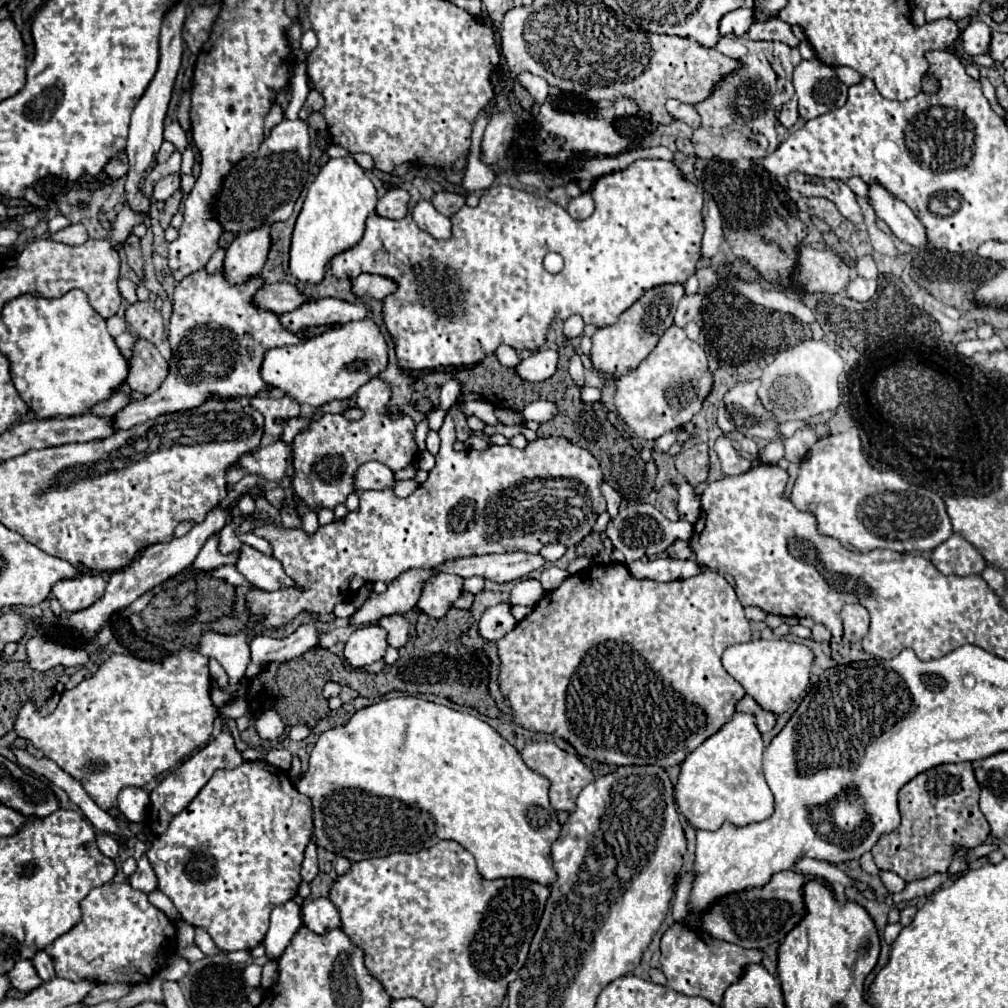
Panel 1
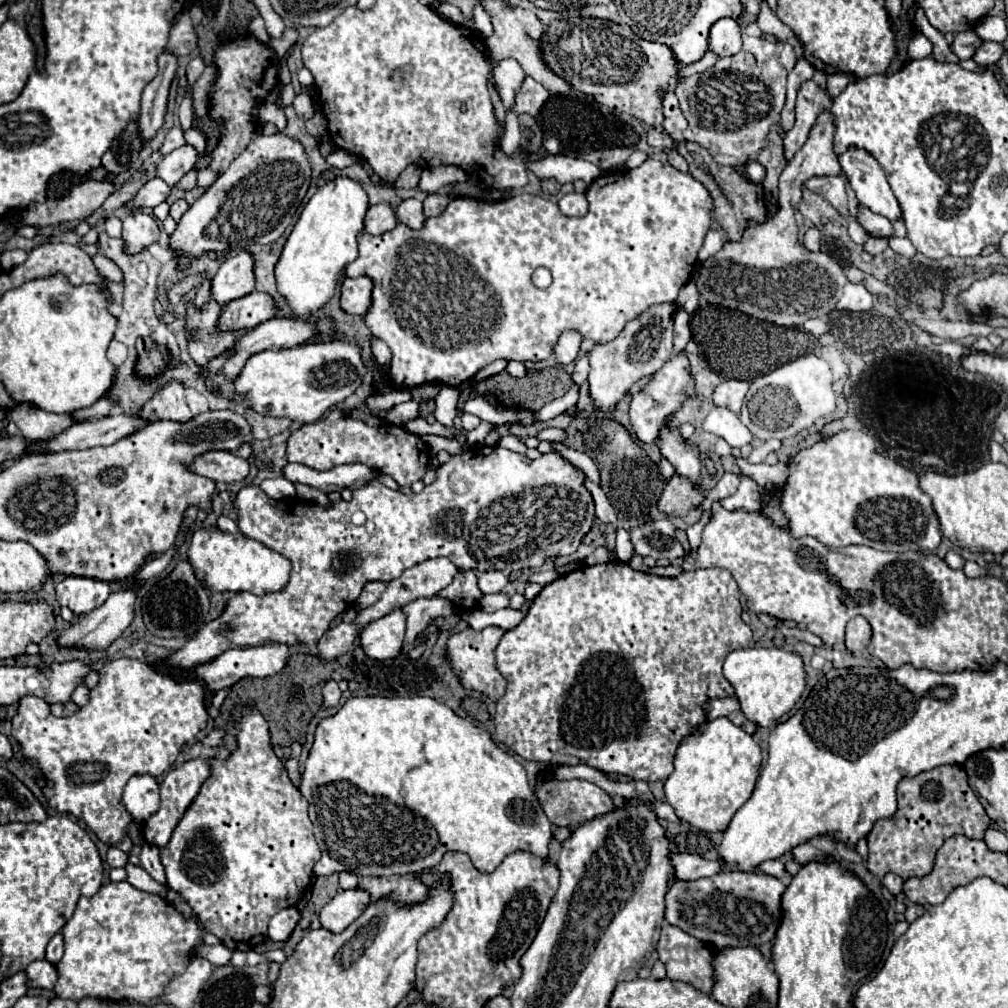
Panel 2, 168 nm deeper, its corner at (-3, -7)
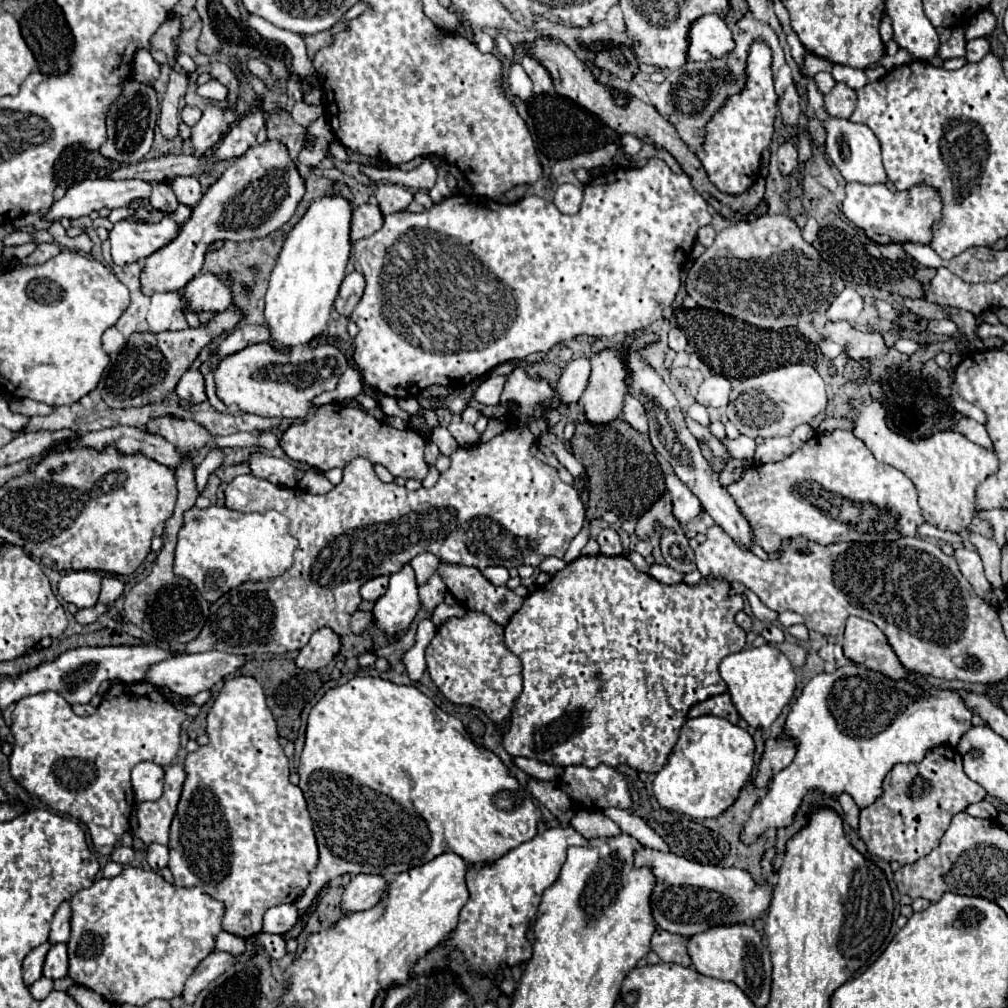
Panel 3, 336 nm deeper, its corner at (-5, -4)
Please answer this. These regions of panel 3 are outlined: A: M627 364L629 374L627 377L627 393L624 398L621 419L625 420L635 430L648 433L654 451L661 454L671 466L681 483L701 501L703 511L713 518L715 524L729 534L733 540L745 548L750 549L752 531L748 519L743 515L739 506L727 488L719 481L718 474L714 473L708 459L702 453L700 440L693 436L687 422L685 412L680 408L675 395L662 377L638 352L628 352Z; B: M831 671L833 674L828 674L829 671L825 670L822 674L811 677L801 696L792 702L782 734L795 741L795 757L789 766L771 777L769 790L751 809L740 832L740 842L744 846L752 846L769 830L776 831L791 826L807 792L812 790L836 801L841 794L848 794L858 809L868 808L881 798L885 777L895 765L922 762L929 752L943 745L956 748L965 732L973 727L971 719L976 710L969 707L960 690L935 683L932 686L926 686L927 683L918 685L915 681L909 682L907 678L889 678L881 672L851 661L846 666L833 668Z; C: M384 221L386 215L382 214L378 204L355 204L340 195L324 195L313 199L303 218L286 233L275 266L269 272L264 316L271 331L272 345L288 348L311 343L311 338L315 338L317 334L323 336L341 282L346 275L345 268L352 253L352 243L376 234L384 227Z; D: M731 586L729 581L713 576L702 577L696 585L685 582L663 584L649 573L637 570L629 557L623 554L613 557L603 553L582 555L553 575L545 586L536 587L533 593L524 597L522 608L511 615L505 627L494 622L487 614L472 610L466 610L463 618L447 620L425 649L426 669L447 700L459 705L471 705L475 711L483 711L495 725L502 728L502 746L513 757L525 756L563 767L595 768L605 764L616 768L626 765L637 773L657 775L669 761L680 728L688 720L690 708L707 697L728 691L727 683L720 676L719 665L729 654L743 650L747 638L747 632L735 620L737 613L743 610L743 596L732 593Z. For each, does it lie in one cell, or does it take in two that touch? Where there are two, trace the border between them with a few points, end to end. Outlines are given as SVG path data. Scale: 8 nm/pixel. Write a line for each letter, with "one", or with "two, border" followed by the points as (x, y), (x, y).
A: two, border (628, 395), (633, 395), (644, 406), (648, 432)
B: one
C: two, border (355, 204), (352, 207), (349, 234), (352, 242)
D: two, border (504, 627), (503, 643), (519, 660), (521, 665), (522, 688), (514, 699), (502, 727)

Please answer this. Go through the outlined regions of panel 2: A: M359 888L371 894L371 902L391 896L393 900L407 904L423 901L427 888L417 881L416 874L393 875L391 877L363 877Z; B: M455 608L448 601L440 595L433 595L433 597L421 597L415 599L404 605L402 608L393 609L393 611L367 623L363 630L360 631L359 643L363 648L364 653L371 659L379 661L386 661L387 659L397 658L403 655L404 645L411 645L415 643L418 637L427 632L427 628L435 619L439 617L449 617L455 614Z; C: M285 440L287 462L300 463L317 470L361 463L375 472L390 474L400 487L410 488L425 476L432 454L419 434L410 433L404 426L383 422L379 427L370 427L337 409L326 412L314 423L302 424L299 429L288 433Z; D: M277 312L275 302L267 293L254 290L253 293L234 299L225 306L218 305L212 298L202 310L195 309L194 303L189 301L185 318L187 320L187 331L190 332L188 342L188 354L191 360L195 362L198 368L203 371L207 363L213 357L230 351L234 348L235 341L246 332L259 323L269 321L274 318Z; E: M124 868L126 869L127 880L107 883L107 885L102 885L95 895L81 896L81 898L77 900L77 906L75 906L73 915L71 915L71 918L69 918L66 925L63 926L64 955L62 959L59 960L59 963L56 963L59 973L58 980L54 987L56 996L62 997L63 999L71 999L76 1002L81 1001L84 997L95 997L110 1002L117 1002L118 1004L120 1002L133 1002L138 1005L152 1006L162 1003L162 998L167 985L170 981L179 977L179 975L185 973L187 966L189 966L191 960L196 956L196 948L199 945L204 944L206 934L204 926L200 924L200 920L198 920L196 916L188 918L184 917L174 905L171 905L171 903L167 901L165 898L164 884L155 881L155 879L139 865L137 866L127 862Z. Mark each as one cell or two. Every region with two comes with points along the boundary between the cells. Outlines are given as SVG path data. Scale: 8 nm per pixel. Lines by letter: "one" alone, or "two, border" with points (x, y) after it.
A: one
B: two, border (402, 608), (401, 610), (405, 617), (404, 644)
C: one
D: two, border (222, 306), (216, 326), (222, 331), (245, 330)
E: two, border (126, 881), (148, 892), (164, 896)

